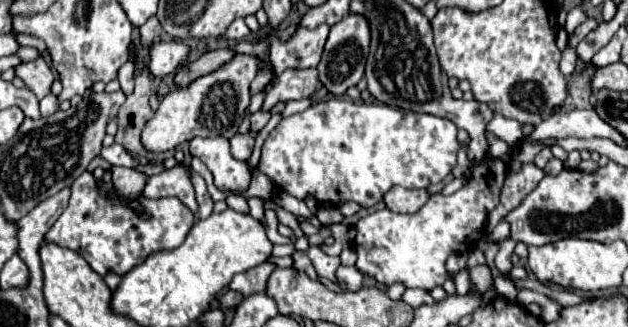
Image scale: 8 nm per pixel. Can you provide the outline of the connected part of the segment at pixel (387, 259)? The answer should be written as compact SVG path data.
M487 156L471 168L471 176L463 188L451 196L433 194L415 214L395 214L389 208L367 214L357 222L353 248L357 252L357 268L373 276L381 284L401 282L407 288L431 290L447 280L445 262L453 252L469 254L477 248L489 212L499 204L503 178L509 174L505 158Z

